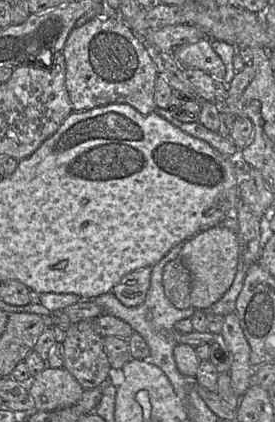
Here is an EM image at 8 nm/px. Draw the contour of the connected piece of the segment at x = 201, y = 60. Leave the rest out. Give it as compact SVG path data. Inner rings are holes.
M208 38L181 45L172 51L172 55L182 68L203 70L219 80L223 80L226 75L224 63Z

